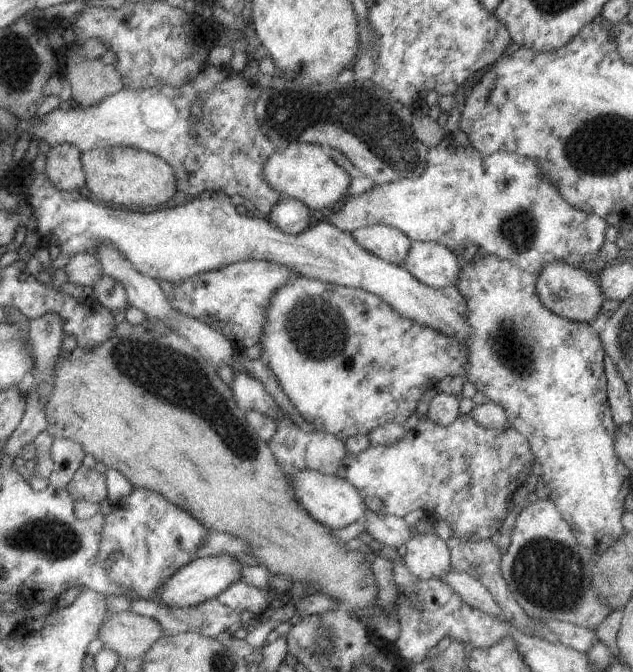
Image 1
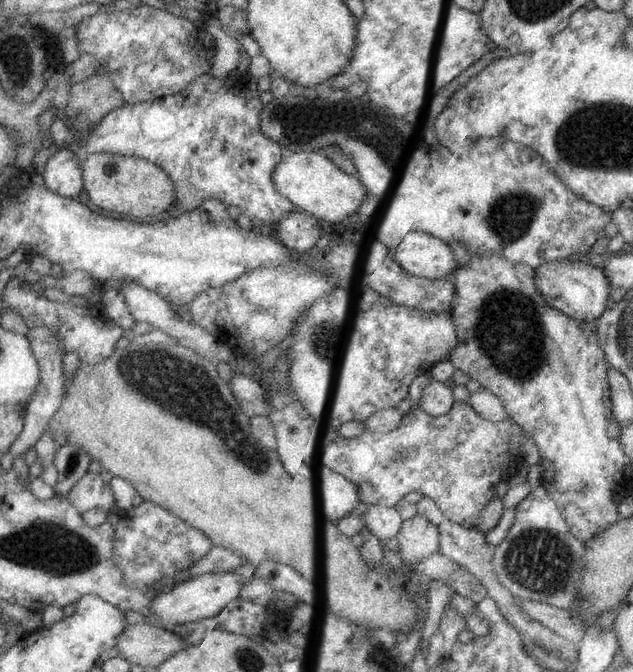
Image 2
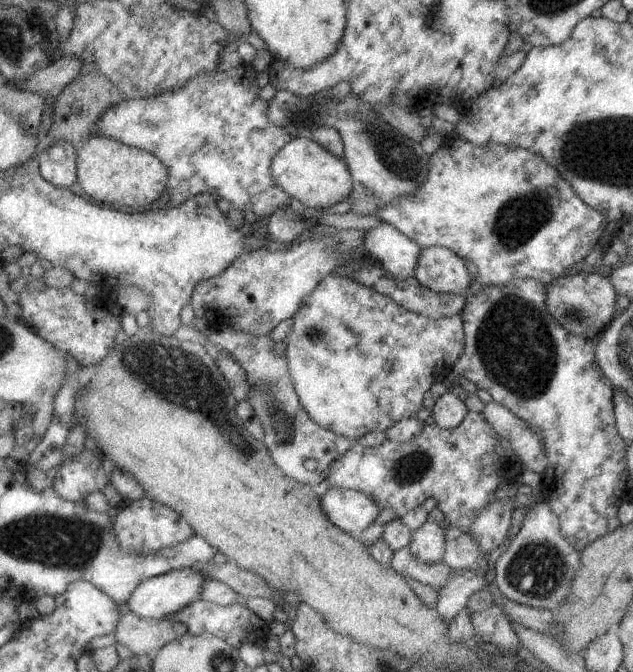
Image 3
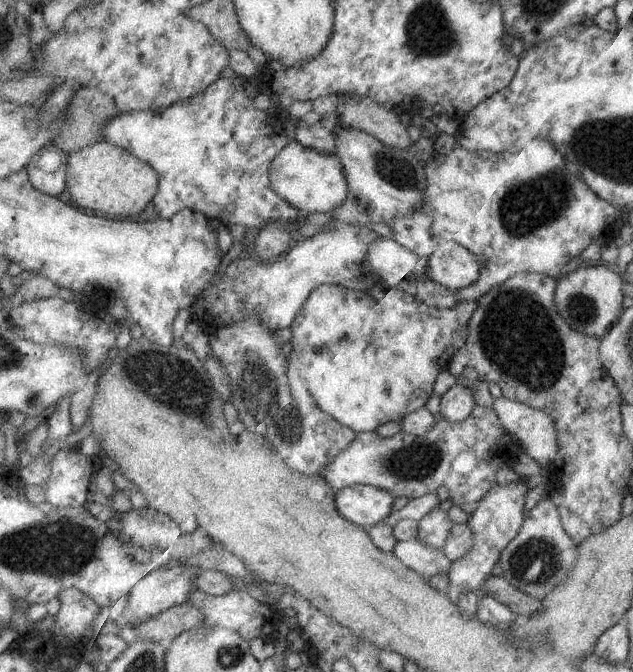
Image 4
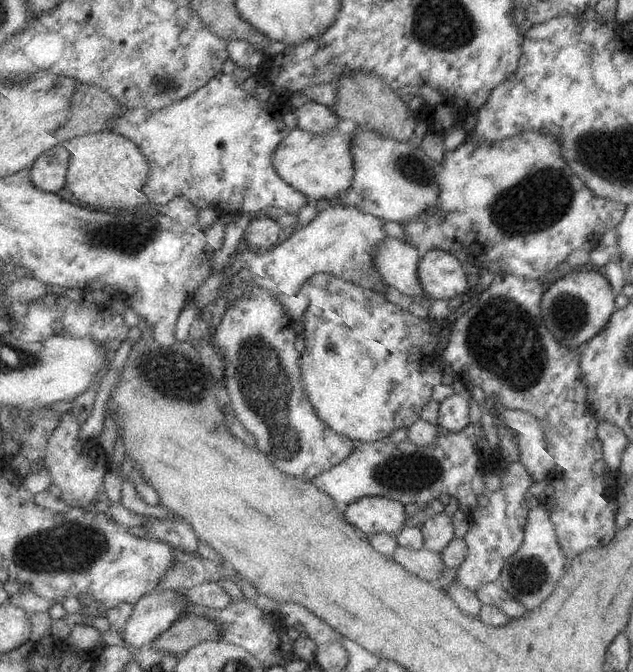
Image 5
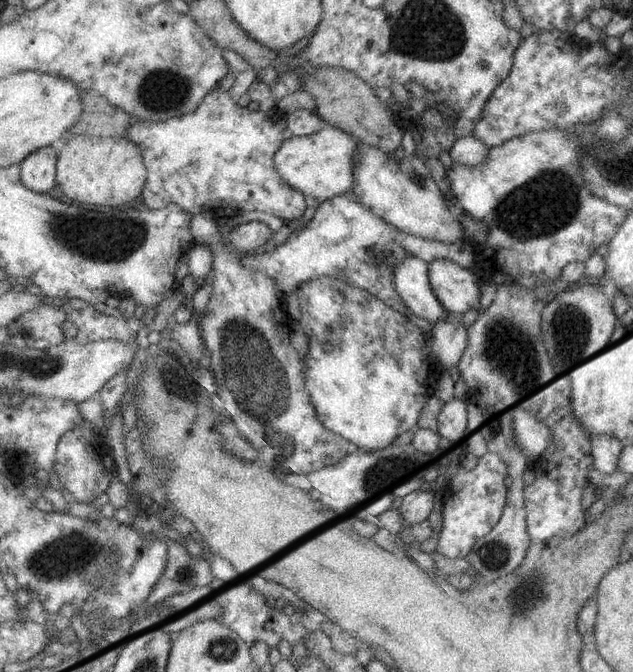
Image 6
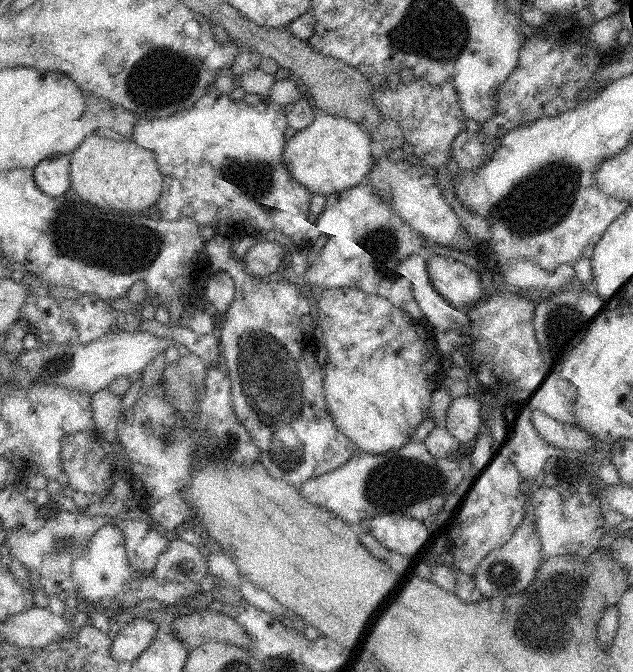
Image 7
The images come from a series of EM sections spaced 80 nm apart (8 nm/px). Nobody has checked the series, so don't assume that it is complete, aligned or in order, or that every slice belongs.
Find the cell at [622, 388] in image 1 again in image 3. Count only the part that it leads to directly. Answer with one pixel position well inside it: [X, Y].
[626, 420]

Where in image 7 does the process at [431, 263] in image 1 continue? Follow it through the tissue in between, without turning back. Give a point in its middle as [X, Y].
[461, 286]

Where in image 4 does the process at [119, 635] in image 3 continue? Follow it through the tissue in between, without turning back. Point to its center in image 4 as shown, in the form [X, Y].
[164, 628]

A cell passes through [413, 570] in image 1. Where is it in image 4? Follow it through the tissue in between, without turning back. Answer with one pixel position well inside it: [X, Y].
[432, 530]

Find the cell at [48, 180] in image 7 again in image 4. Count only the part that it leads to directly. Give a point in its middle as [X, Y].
[53, 183]

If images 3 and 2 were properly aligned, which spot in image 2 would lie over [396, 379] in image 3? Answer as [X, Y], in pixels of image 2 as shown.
[382, 367]

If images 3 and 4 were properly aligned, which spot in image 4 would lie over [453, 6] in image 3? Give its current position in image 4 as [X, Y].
[447, 14]

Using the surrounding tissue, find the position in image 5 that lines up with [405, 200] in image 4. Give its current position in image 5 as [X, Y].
[408, 192]

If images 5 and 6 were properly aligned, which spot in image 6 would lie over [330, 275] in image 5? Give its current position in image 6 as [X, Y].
[334, 277]

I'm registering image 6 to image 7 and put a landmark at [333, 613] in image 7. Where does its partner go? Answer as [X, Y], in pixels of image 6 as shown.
[307, 580]

